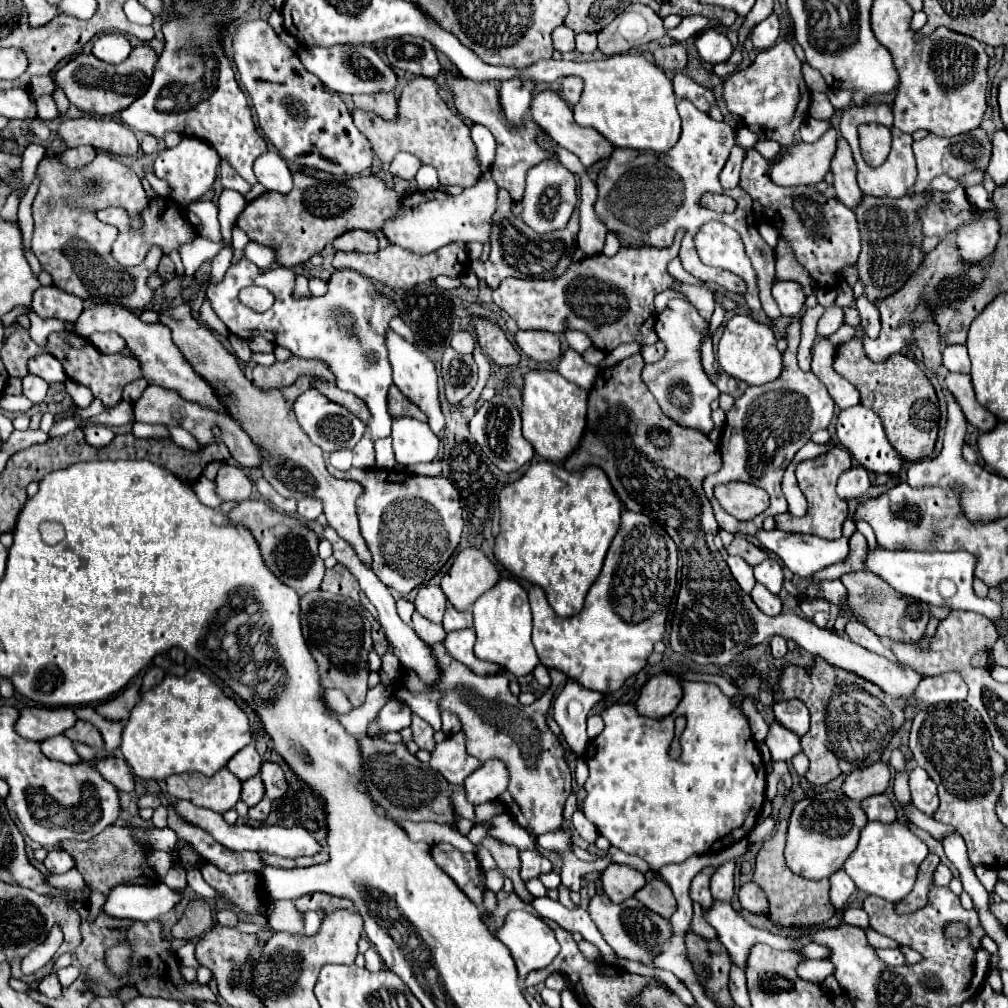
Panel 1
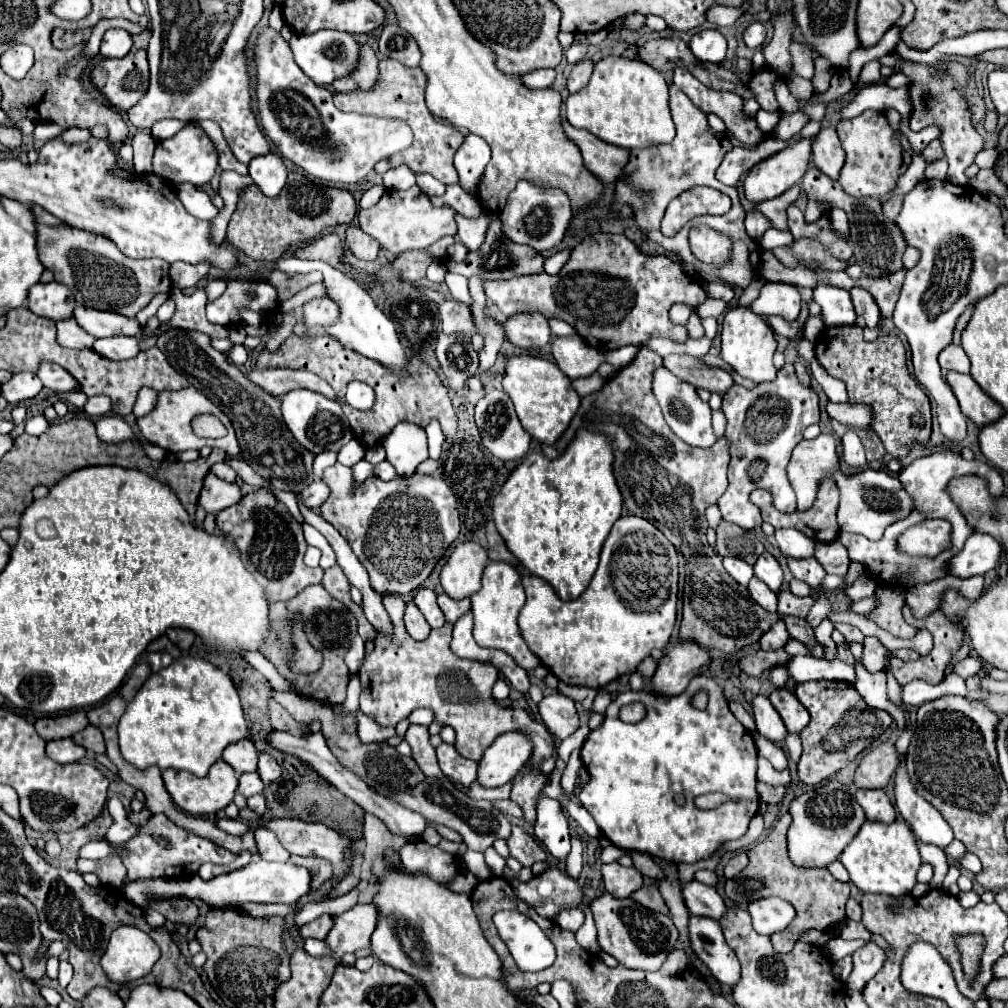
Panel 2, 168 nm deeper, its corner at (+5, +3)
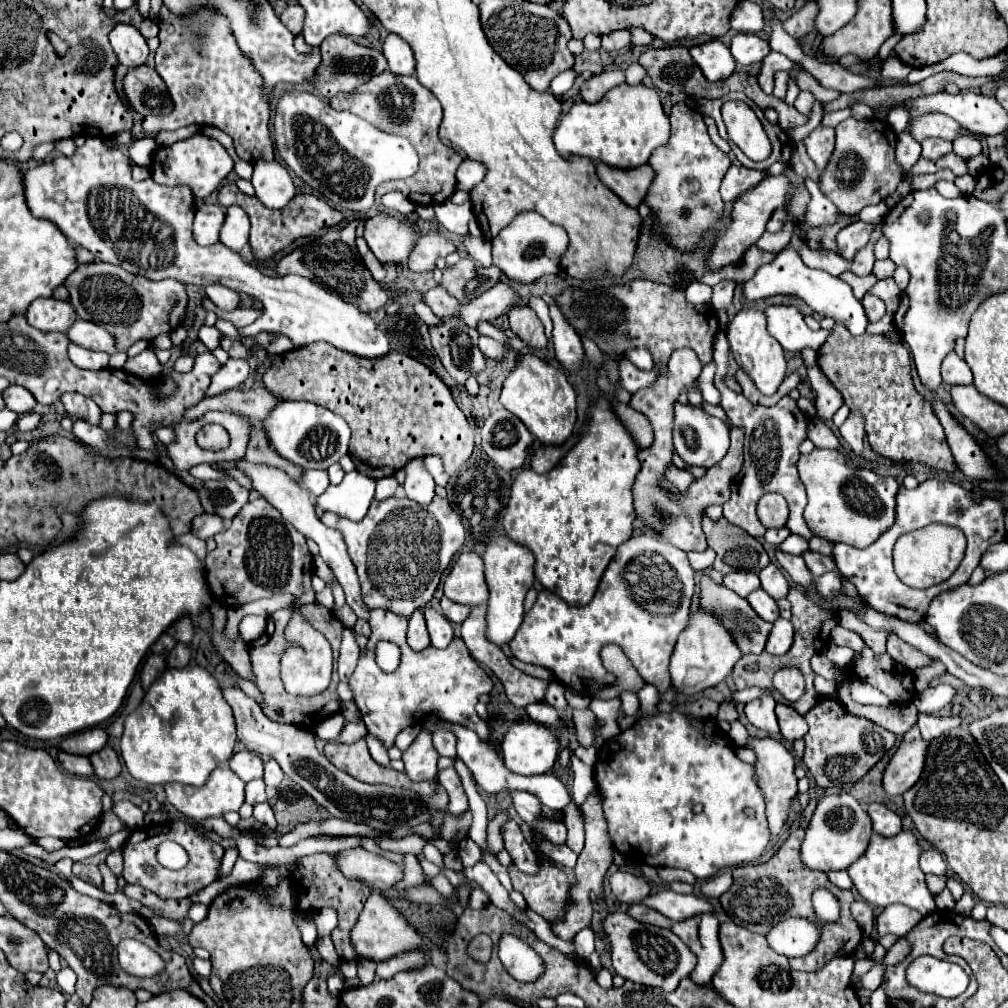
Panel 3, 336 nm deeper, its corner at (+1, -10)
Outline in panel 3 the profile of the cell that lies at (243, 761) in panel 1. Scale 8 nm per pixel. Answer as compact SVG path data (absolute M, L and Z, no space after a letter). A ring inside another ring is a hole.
M243 750L231 756L229 760L231 770L243 780L243 782L251 782L255 778L263 778L263 760L259 754Z

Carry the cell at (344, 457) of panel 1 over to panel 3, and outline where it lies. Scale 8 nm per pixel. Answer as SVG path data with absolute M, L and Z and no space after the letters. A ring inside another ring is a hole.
M303 470L301 482L313 496L321 496L329 486L329 478L325 470Z

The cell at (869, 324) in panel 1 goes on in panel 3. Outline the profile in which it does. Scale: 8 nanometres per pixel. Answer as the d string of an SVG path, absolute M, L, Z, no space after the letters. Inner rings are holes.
M865 294L865 298L861 300L865 310L867 310L867 318L869 322L879 322L885 316L885 304L881 298L873 296L873 294Z

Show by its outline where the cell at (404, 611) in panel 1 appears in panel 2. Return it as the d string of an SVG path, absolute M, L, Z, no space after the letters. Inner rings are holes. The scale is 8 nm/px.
M385 595L383 605L393 621L395 637L391 641L387 641L385 637L377 637L375 651L369 653L363 661L363 667L359 671L363 679L361 709L365 713L375 715L375 719L381 725L395 727L413 709L429 707L437 723L443 721L445 725L451 725L455 729L457 753L473 761L477 761L477 753L483 753L493 743L493 737L499 737L509 731L521 731L523 735L527 735L533 749L525 767L511 781L513 783L511 799L521 807L523 821L533 825L537 817L535 807L543 797L543 787L547 787L549 783L549 775L543 773L537 765L543 759L553 757L555 753L553 737L547 731L547 727L531 719L525 709L503 707L495 701L491 689L499 677L497 669L487 663L455 657L449 649L451 629L453 629L451 623L445 623L441 629L435 629L435 637L427 637L425 641L415 641L413 637L409 637L403 625L405 601L399 595ZM365 673L367 673L367 681L365 681Z

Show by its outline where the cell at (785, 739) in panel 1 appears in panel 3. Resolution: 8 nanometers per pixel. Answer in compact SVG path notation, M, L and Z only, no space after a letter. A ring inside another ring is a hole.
M761 696L745 704L747 720L763 730L767 736L779 736L779 724L775 716L775 700L771 696Z

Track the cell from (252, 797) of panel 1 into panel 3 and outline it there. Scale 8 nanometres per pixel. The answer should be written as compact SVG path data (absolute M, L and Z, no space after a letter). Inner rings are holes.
M263 780L249 782L247 788L245 788L245 794L247 794L247 804L251 804L251 806L255 806L255 804L259 804L259 802L265 802L265 800L267 800L265 782L263 782Z

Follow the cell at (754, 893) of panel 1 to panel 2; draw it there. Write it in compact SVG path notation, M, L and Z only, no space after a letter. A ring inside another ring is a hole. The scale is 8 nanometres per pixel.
M763 897L751 901L747 911L753 919L753 929L761 935L773 935L775 931L785 929L795 917L795 909L779 897Z

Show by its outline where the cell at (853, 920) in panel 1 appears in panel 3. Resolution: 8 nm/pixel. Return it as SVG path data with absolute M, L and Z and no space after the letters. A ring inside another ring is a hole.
M855 900L851 904L851 914L859 922L863 934L865 936L871 936L873 934L873 924L875 924L875 916L873 916L871 906L867 902L863 902L863 900Z

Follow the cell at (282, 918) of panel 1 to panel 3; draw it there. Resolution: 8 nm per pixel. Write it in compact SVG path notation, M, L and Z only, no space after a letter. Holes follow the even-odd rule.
M317 852L311 856L303 856L295 862L289 880L295 888L297 894L297 910L299 912L311 912L319 909L319 907L333 907L337 911L337 928L331 932L331 940L335 944L335 950L339 954L339 958L343 960L357 960L359 954L355 952L353 944L351 944L351 928L355 926L365 900L371 894L371 886L363 880L357 878L347 878L335 864L335 856L327 854L327 852Z

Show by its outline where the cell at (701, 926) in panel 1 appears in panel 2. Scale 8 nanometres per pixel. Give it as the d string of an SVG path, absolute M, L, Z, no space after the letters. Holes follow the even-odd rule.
M691 917L689 937L695 955L709 967L713 977L717 977L721 985L735 987L741 977L741 967L733 949L725 943L719 921L711 921L709 917Z

